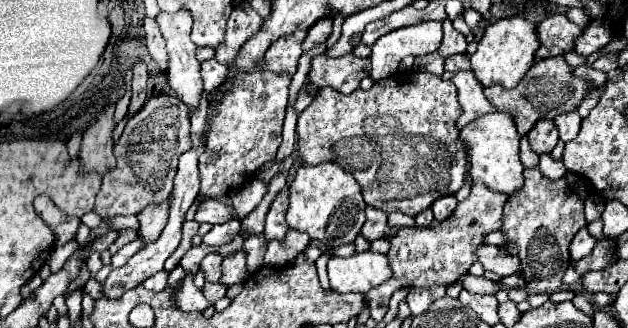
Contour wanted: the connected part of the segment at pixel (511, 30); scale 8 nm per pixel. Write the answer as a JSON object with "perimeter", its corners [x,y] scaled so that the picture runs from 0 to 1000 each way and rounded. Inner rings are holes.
{"perimeter":[[[831,52],[796,58],[796,64],[790,64],[771,88],[771,107],[761,131],[758,162],[748,168],[752,216],[771,265],[799,259],[803,271],[815,271],[828,253],[828,241],[847,204],[854,149],[857,149],[857,113],[854,113],[854,76],[850,70],[844,70]]]}

